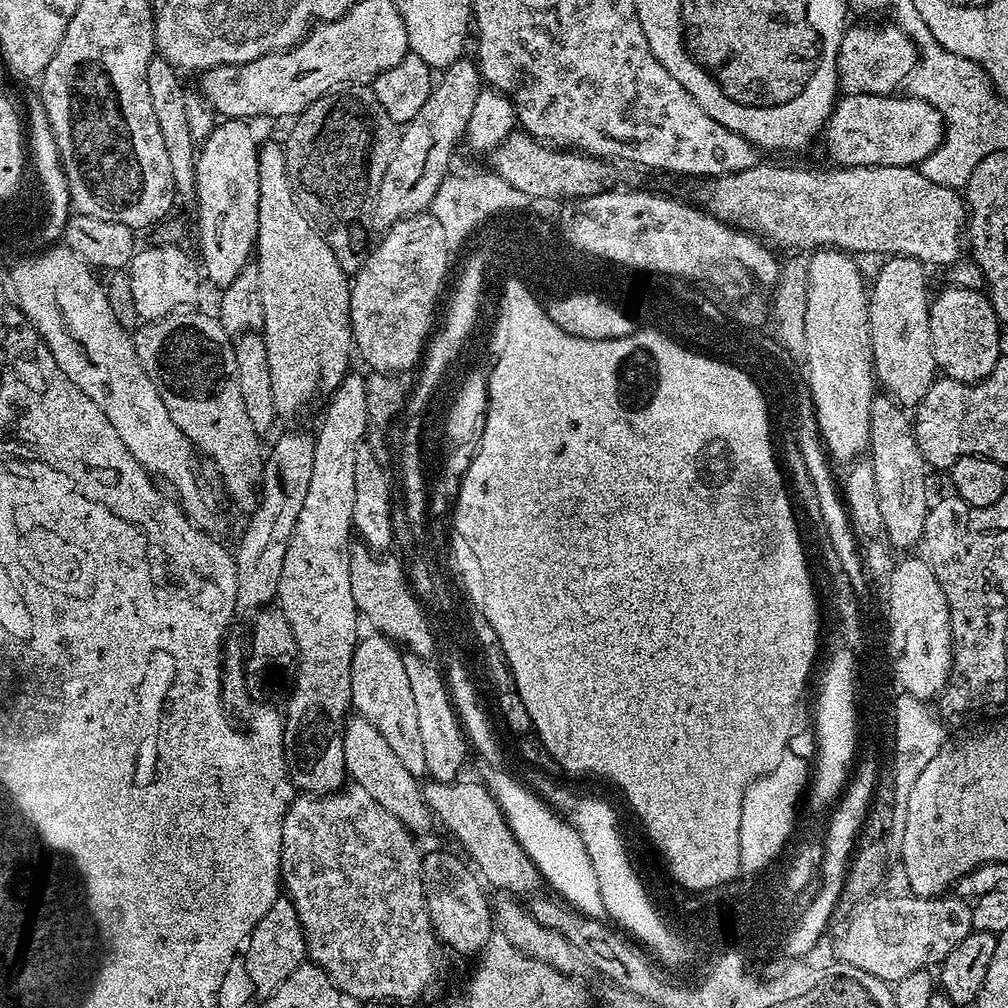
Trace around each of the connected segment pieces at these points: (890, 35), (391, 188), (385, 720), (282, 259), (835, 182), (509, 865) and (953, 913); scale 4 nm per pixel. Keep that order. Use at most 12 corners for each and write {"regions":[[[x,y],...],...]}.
{"regions":[[[894,22],[845,27],[839,91],[893,95],[917,59]],[[477,61],[443,69],[403,125],[375,219],[431,209],[482,87]],[[371,634],[352,655],[352,708],[398,762],[427,773],[401,649]],[[259,145],[254,262],[277,417],[353,355],[350,278]],[[919,167],[779,168],[695,203],[790,250],[961,259],[966,205]],[[487,784],[423,785],[424,801],[486,884],[541,891]],[[955,894],[867,896],[832,948],[895,982],[974,929]]]}

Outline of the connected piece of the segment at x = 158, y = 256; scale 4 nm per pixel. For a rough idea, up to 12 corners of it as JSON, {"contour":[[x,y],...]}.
{"contour":[[175,244],[137,251],[126,269],[139,319],[192,303],[197,261]]}

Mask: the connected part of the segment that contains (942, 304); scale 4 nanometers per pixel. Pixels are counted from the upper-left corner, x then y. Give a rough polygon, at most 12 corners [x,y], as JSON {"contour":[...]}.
{"contour":[[944,286],[928,309],[947,379],[976,384],[1001,358],[983,291]]}

